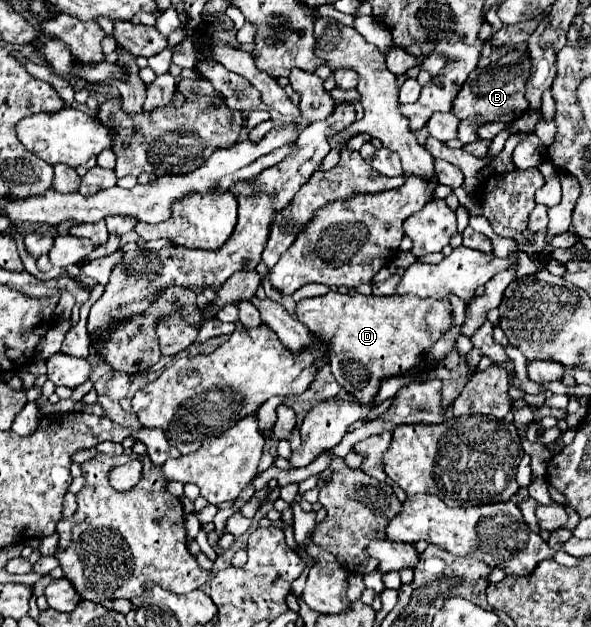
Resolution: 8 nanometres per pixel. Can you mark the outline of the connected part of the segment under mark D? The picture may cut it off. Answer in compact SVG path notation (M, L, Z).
M329 291L323 297L309 297L301 299L295 307L297 319L309 327L313 335L327 347L329 351L329 365L339 381L339 385L353 397L361 399L361 403L369 403L377 393L377 383L389 375L409 373L421 363L423 351L429 349L445 329L451 325L451 307L447 299L417 299L415 295L391 295L391 297L377 297L377 295L341 295L337 291Z

